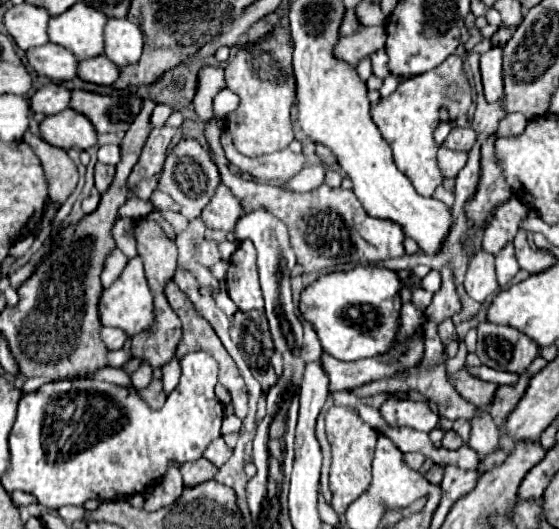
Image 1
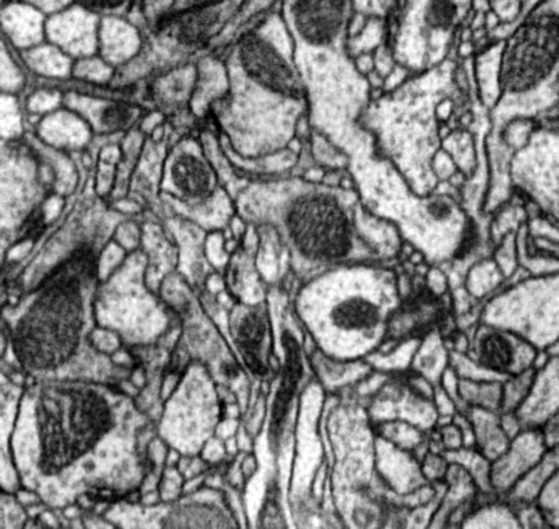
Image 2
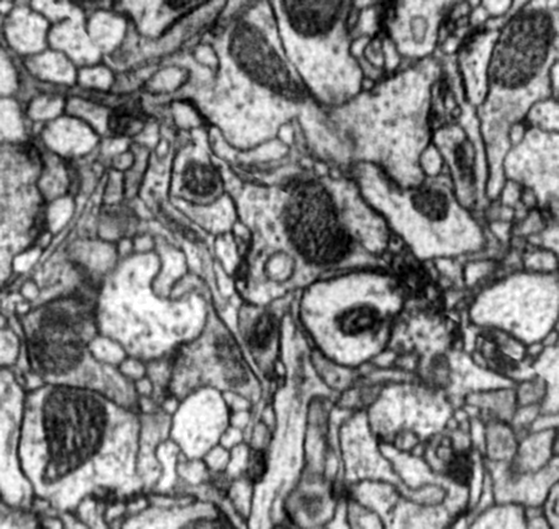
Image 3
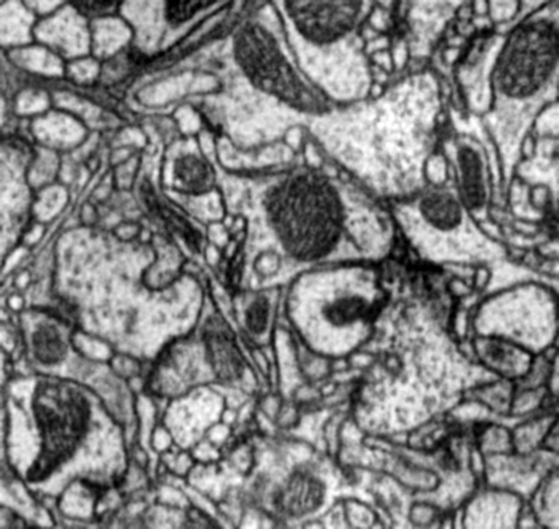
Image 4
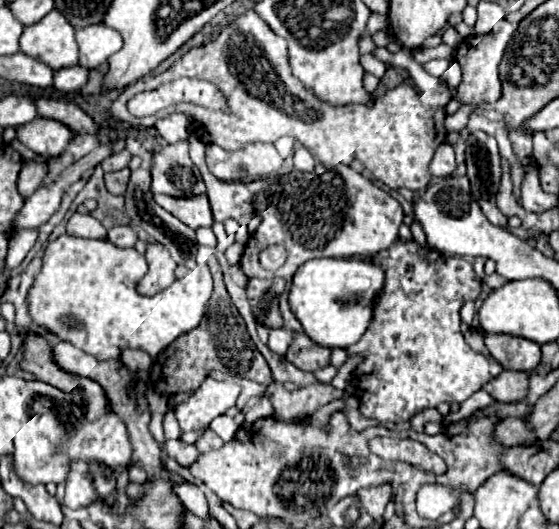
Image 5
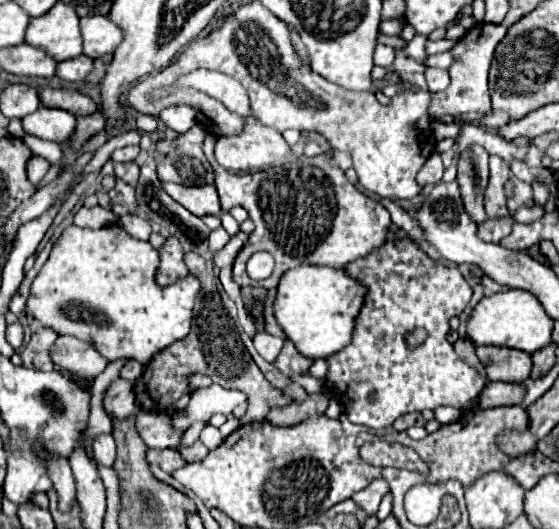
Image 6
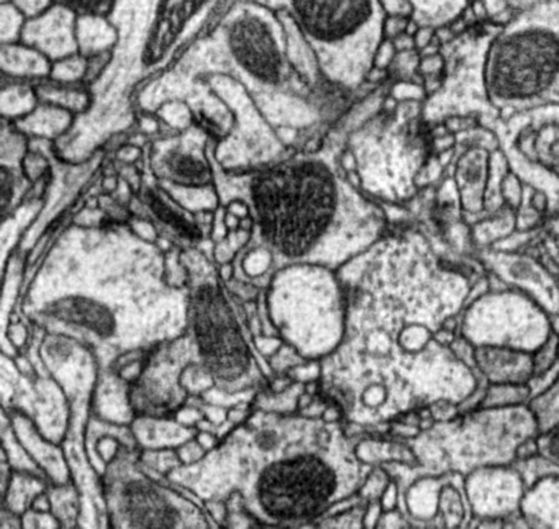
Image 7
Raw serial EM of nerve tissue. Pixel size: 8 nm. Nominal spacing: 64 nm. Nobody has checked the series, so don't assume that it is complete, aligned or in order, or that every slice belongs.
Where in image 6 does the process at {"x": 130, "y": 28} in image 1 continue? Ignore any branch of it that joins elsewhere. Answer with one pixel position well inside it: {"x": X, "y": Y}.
{"x": 102, "y": 36}

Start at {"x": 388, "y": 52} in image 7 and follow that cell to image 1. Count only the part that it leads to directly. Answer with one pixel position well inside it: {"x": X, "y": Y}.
{"x": 380, "y": 62}

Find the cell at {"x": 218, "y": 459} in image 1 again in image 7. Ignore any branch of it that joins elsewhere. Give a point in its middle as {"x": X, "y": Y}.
{"x": 192, "y": 452}

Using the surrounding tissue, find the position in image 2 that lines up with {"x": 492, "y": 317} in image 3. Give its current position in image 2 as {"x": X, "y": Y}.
{"x": 500, "y": 324}

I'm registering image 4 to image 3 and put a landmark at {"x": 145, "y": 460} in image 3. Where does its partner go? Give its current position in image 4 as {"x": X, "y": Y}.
{"x": 137, "y": 453}

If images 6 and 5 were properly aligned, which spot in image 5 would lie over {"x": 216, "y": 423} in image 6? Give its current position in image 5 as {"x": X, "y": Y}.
{"x": 225, "y": 414}

